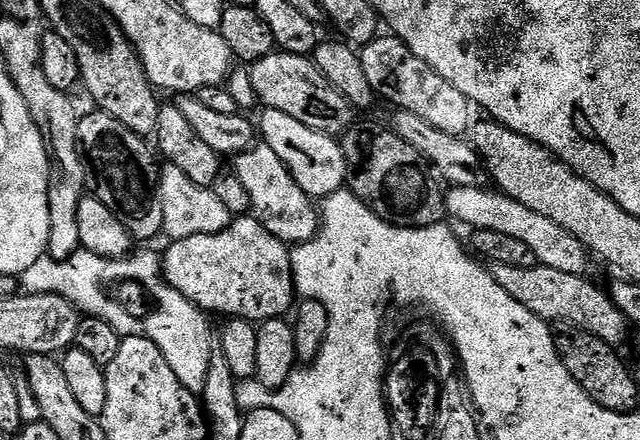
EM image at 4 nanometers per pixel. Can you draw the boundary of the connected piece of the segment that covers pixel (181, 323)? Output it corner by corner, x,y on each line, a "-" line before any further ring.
81,248
64,259
56,259
46,252
20,276
20,284
28,294
58,294
75,304
76,309
83,315
98,316
113,325
116,331
123,333
126,313
110,298
107,290
107,284
121,277
143,279
146,283
152,294
153,308
143,319
145,322
142,332
158,346
173,369
174,376
182,381
183,386
187,390
200,392
205,384
210,362
211,321
205,311
186,300
166,281
162,273
162,258
158,252
156,254
152,250
138,250
124,258
104,258

